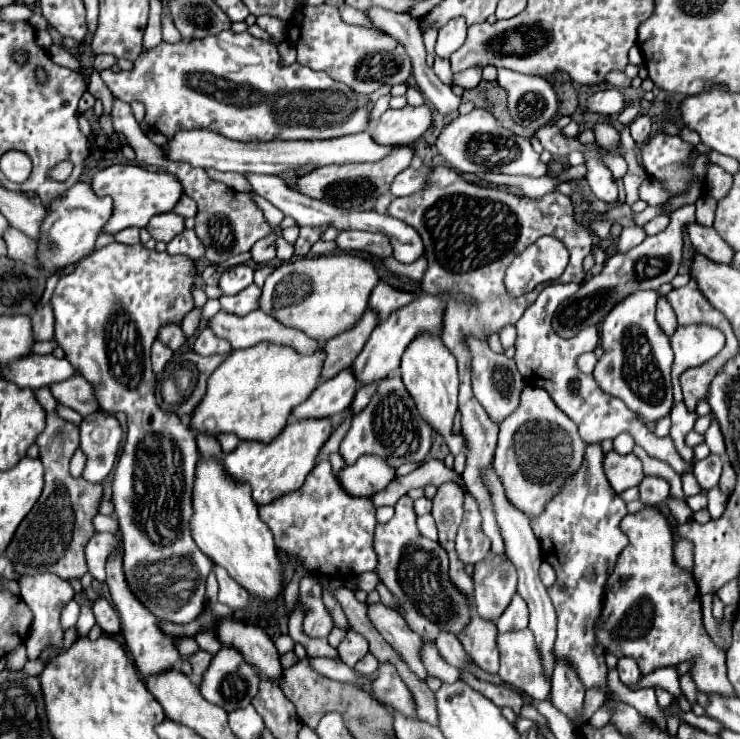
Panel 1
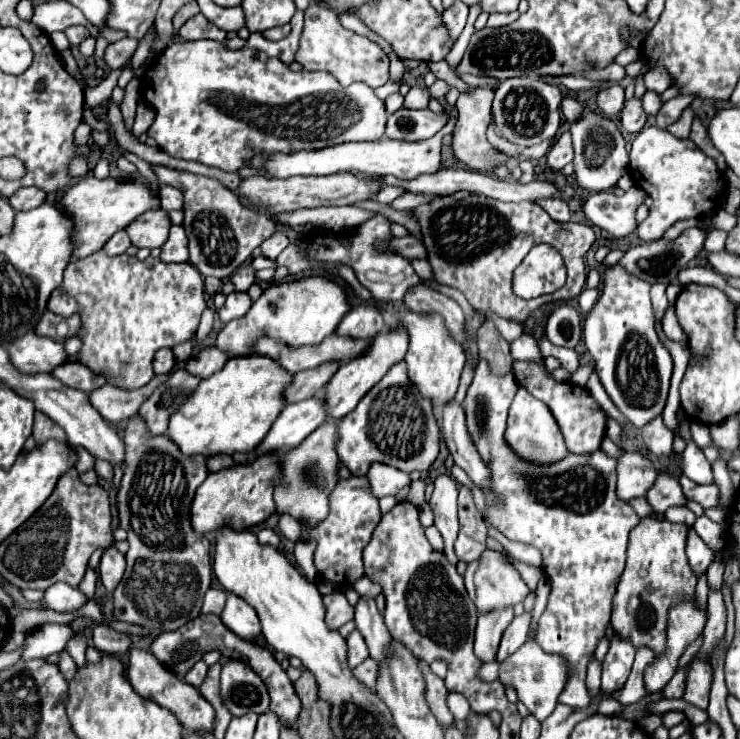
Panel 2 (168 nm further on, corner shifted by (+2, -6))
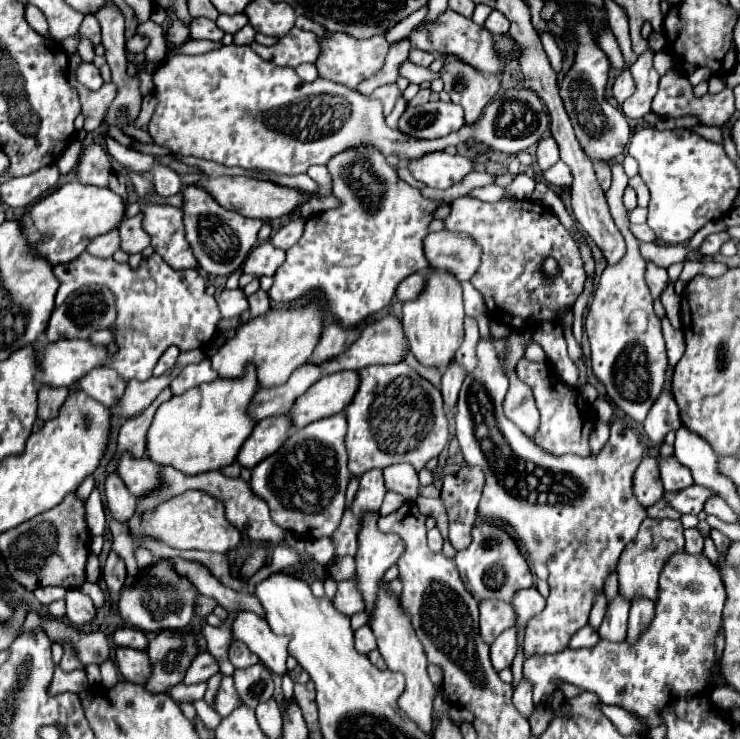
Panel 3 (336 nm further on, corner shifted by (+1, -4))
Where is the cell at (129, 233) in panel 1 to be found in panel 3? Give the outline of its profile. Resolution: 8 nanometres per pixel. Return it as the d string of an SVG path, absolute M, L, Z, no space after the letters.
M113 228L113 230L109 230L101 236L95 236L87 246L87 252L93 254L93 256L99 256L99 258L109 258L117 250L119 250L119 232L117 232L117 228Z

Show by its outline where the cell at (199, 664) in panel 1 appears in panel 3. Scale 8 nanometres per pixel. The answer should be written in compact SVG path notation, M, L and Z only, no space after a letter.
M223 676L221 688L217 692L215 698L215 710L219 712L221 718L225 718L227 714L231 714L231 710L235 710L239 706L239 694L235 694L235 686L233 686L233 678L231 676Z

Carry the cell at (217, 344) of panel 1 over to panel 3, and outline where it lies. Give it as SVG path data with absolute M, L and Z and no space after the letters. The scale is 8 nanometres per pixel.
M205 358L203 362L199 362L199 364L191 364L191 366L187 366L173 382L171 382L171 392L173 392L173 396L177 396L177 394L183 394L183 392L187 392L189 388L195 388L195 386L201 386L201 384L205 384L205 382L213 382L213 380L217 380L217 374L215 374L215 370L211 370L211 362L209 362L209 358Z

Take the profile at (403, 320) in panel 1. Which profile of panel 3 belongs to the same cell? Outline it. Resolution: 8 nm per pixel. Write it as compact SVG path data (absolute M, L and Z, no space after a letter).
M357 372L321 376L303 396L299 396L289 412L295 428L305 428L311 422L339 414L347 408L359 386Z

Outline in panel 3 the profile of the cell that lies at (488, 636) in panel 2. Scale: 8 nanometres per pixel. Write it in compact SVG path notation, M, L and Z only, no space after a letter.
M487 600L479 604L481 612L481 638L491 644L503 630L511 628L515 622L515 610L509 602Z

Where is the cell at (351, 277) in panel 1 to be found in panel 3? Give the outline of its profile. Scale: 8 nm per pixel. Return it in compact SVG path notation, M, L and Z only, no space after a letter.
M307 304L305 308L287 308L275 310L271 308L265 316L245 322L233 340L225 342L219 352L211 358L213 370L219 378L241 378L249 362L257 372L257 382L261 388L281 386L287 382L293 370L303 366L315 344L321 336L321 322L323 322L323 306L321 304Z

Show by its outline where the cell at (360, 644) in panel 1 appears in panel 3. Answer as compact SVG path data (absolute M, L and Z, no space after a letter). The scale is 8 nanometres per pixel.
M361 626L359 630L355 630L355 648L361 654L367 654L367 652L377 648L377 640L375 640L369 626Z

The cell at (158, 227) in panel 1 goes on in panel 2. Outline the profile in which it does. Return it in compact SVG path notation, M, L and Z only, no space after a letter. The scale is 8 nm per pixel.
M150 210L138 216L128 228L128 236L138 248L160 248L170 232L170 216L164 210Z

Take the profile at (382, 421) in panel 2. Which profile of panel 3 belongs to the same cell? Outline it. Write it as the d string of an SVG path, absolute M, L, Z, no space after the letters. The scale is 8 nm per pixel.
M405 362L359 370L359 388L345 414L349 424L345 438L349 470L355 478L371 468L387 468L399 462L409 462L415 470L421 470L447 444L449 432L441 392Z

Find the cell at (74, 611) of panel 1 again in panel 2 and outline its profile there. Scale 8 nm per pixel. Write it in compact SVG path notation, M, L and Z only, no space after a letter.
M44 622L24 630L26 640L24 640L22 660L46 658L50 654L62 652L72 634L74 630L70 624L56 624L56 622Z

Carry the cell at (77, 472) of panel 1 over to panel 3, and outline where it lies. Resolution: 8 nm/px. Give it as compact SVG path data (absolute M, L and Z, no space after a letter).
M95 488L89 496L89 500L85 502L85 520L87 520L87 528L91 536L101 536L103 528L105 528L105 508L101 502L101 494Z

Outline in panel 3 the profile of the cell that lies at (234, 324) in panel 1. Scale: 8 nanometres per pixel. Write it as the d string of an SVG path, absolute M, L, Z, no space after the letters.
M385 314L381 320L365 324L359 338L353 342L353 346L345 354L327 362L323 368L325 368L325 372L333 374L333 372L343 372L343 370L361 370L361 368L367 368L373 364L379 364L379 366L381 364L399 364L399 362L403 362L405 352L409 352L409 346L407 346L407 338L403 334L401 320L395 314Z

